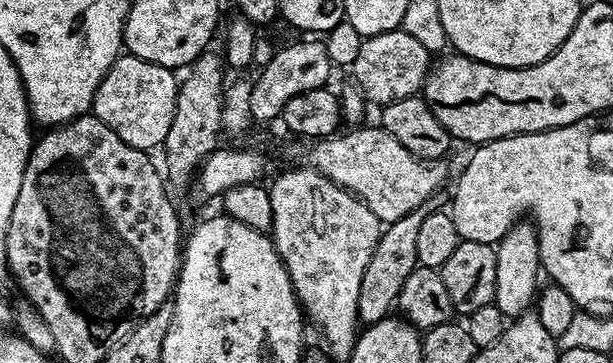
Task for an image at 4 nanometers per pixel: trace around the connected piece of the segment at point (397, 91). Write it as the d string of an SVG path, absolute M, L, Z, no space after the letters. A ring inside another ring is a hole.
M399 27L384 34L365 37L358 59L354 59L350 66L350 73L356 76L355 84L363 93L365 102L372 104L373 101L376 107L383 107L391 101L417 96L424 88L424 80L428 78L433 61L433 54L428 52L428 48Z

